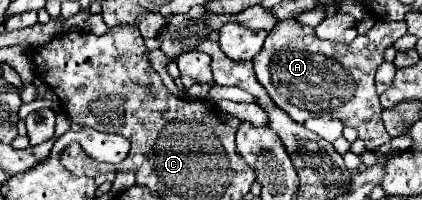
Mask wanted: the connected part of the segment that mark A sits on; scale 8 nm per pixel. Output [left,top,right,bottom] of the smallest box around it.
[254,18,406,150]

